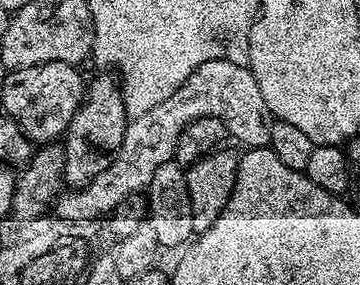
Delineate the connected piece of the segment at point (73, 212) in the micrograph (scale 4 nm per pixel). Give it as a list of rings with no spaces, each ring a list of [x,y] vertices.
[[[226,58],[208,60],[196,66],[192,76],[188,76],[186,83],[172,92],[168,100],[144,112],[144,116],[127,121],[124,140],[110,159],[108,168],[104,168],[104,172],[100,172],[100,176],[93,178],[86,186],[63,193],[56,203],[59,216],[66,222],[90,222],[101,214],[102,217],[109,215],[120,204],[120,200],[143,193],[156,168],[173,159],[180,132],[201,118],[220,120],[226,125],[227,135],[233,141],[235,138],[243,142],[243,147],[266,148],[270,145],[272,115],[268,104],[264,104],[260,84],[256,84],[256,76],[249,66],[232,64]]]

